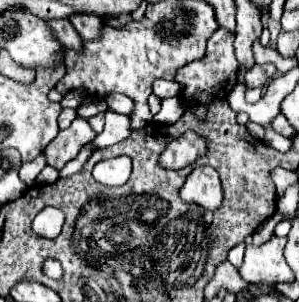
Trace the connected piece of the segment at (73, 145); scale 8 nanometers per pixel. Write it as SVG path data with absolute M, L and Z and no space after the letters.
M76 117L72 121L70 127L62 129L56 139L46 147L46 159L48 165L62 169L70 159L74 159L78 155L78 151L82 149L84 143L88 143L94 137L94 129L88 125L86 119Z

